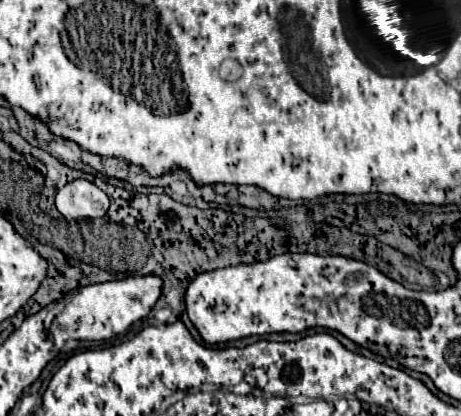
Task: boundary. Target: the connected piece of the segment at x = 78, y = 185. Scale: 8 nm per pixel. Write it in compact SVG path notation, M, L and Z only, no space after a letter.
M78 178L56 194L56 208L68 220L100 218L108 210L108 196L90 180Z

